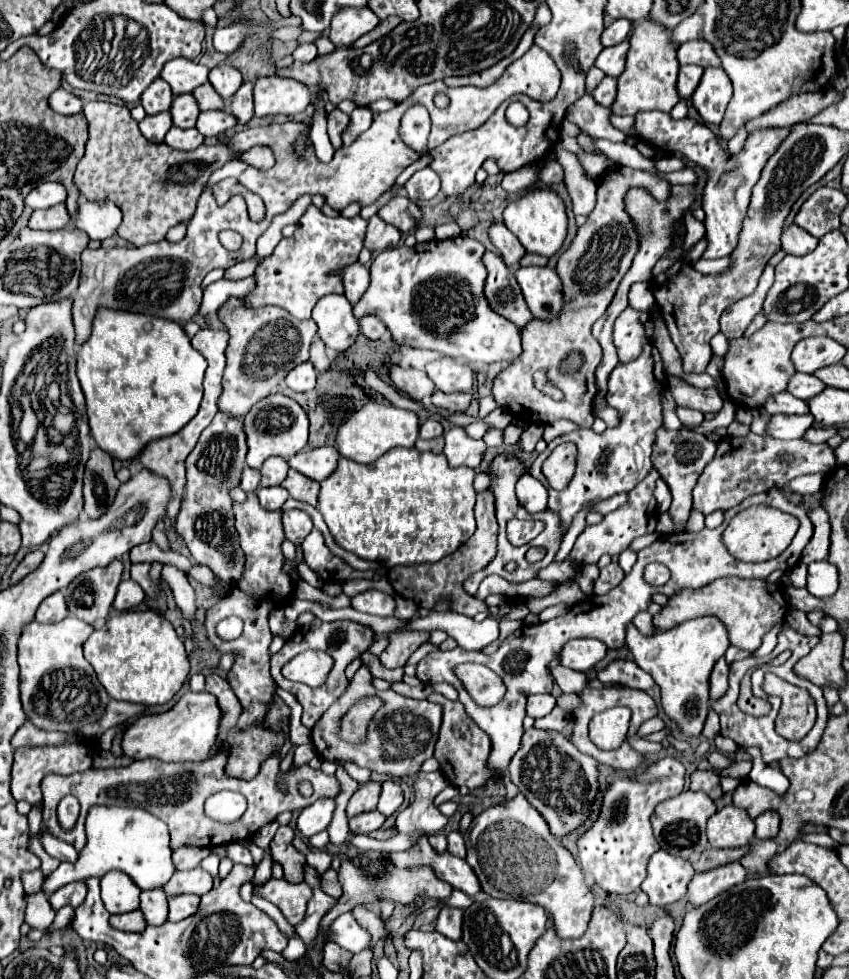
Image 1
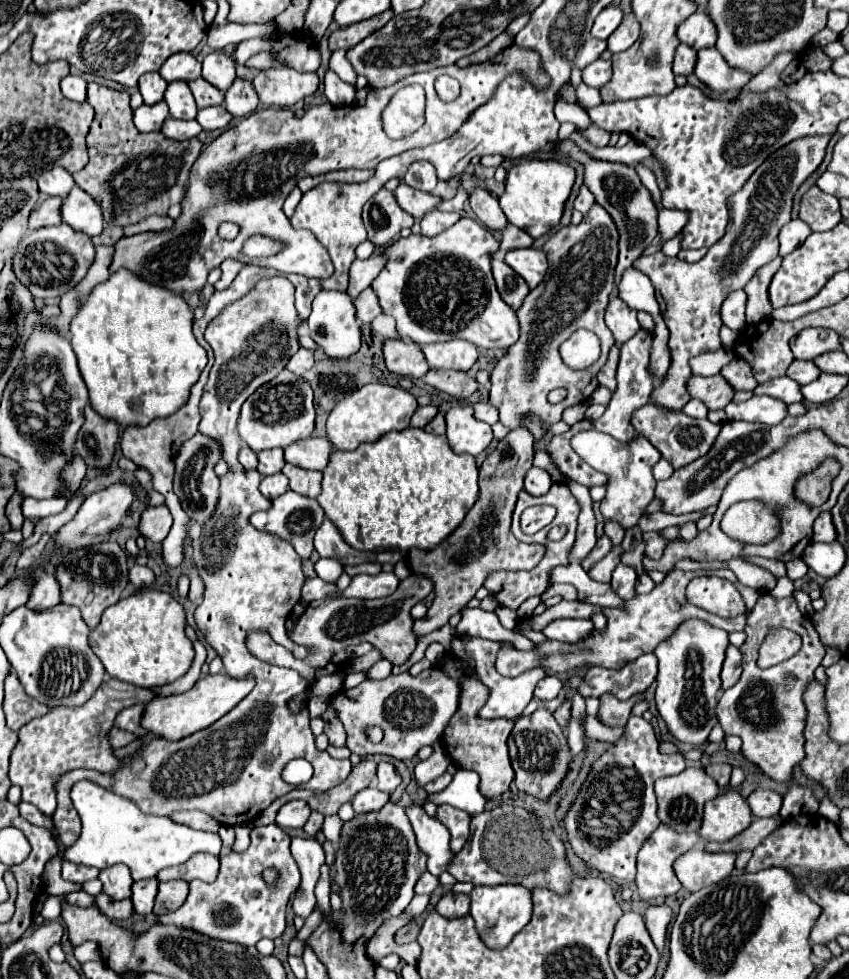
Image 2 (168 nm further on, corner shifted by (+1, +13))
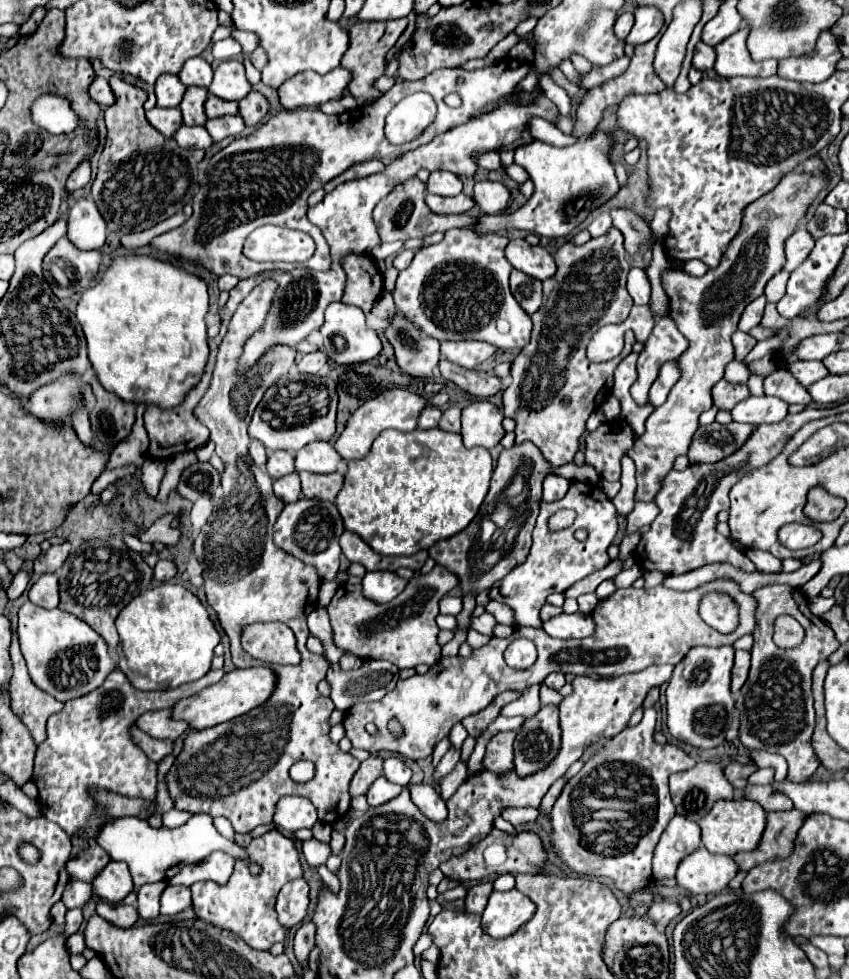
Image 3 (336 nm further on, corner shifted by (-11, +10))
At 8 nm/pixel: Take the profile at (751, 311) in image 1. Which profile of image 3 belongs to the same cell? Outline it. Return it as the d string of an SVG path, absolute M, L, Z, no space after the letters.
M764 296L752 300L752 302L744 308L744 312L742 312L742 316L740 316L738 330L748 332L750 328L758 326L758 324L760 324L760 318L762 318L762 312L764 312L764 306L766 306L766 298L764 298Z

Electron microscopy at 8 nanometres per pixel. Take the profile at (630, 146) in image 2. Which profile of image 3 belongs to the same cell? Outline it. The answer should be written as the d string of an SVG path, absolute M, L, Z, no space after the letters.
M534 118L530 122L530 134L536 140L542 140L542 142L548 142L548 144L554 144L554 146L568 146L568 144L576 144L580 140L576 136L566 136L552 122L548 122L544 118Z

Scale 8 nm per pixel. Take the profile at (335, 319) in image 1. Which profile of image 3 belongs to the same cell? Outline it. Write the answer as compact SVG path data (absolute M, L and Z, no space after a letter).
M332 302L326 308L326 320L320 328L322 336L324 336L324 348L330 360L334 360L336 364L358 364L358 362L368 362L372 358L376 358L382 350L380 338L378 334L366 326L366 318L364 312L356 306L348 306L344 302Z

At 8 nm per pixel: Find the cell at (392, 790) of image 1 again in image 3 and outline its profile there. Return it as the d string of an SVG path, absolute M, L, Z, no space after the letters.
M386 758L384 760L384 776L400 786L408 786L412 770L402 762L402 758Z

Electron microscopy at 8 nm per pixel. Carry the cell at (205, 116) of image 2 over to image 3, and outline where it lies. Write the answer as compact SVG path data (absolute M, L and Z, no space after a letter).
M218 116L206 122L206 130L210 132L214 142L220 142L228 136L238 136L244 132L244 120L240 120L240 116Z

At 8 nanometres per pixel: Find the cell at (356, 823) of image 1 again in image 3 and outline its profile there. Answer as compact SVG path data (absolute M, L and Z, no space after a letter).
M380 776L366 792L366 798L368 798L370 806L382 806L382 804L390 802L400 792L402 792L402 786L396 786L392 782L388 782L384 776Z

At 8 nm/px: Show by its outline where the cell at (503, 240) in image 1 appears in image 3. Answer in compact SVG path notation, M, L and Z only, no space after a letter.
M482 180L474 184L474 200L480 206L482 214L500 214L510 200L510 192L500 182Z

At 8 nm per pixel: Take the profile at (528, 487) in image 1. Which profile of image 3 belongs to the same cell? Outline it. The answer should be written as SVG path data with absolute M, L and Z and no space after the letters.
M548 474L544 478L544 496L542 496L542 500L544 502L556 502L556 500L560 500L568 492L568 486L570 486L570 480L566 480L562 476Z

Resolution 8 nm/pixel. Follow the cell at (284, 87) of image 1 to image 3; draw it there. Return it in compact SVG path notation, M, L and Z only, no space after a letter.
M334 68L320 76L312 70L300 72L288 78L280 88L280 104L286 110L296 110L302 106L320 106L328 100L340 98L350 82L350 72L346 68Z

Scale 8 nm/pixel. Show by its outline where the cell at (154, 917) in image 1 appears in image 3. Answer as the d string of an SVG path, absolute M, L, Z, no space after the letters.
M154 882L154 884L144 884L138 890L138 914L146 920L152 920L160 914L160 896L168 884L166 882Z

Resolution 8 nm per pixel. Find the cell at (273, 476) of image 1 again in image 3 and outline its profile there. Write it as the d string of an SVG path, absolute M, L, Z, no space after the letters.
M284 450L270 452L268 462L266 462L266 470L272 476L272 480L278 480L278 478L282 478L286 474L292 474L296 470L294 468L294 454L284 452Z

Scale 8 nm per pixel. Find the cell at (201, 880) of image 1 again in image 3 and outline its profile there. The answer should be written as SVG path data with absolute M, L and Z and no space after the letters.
M212 852L208 858L204 858L200 864L184 866L176 876L168 880L168 884L182 884L192 886L200 880L212 880L216 884L226 884L234 868L234 858L224 852Z

